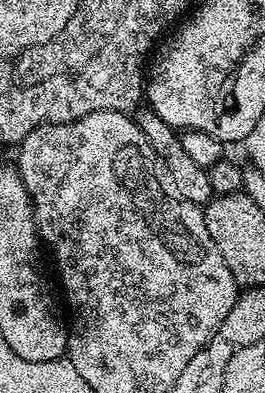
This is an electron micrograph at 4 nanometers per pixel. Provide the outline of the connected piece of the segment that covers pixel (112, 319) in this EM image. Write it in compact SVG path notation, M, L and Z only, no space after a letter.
M97 111L71 123L46 123L32 129L32 133L22 139L17 151L16 166L32 197L34 216L38 222L38 238L45 246L46 243L50 246L50 251L58 262L58 275L62 278L62 287L66 290L66 299L74 314L68 319L68 339L82 339L82 343L110 343L110 351L114 351L114 343L130 343L130 339L134 339L134 343L138 343L138 347L146 347L146 351L150 351L154 359L162 359L162 363L170 363L170 367L185 369L188 361L192 361L192 357L196 357L196 353L200 353L200 349L213 337L220 321L228 317L240 294L240 288L228 265L224 265L224 257L220 257L220 249L216 249L216 241L208 237L203 208L180 197L180 192L168 178L168 169L162 167L152 145L148 145L148 137L140 133L133 118L124 111Z

